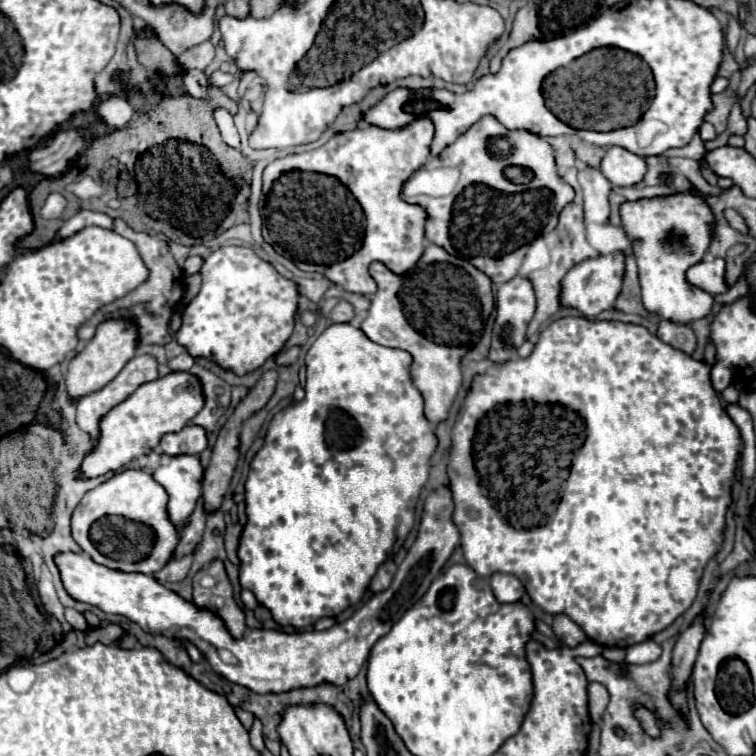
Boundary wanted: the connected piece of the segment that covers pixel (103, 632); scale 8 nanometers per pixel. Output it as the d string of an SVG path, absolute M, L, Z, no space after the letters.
M107 625L107 627L97 627L97 629L89 629L85 633L85 641L87 645L95 645L95 643L105 643L105 645L115 645L117 639L121 637L123 629L119 625Z

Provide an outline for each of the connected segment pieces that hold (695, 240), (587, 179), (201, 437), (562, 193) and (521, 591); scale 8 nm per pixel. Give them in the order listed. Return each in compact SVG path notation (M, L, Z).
M683 191L667 197L625 201L621 203L619 213L621 227L631 239L633 255L639 267L645 309L673 323L691 323L709 315L713 297L691 285L685 277L689 267L703 261L709 241L713 241L713 229L717 221L707 201L693 191Z
M581 167L579 169L579 183L583 189L583 201L585 201L585 225L599 223L609 225L609 191L611 183L601 175L599 169L593 167Z
M187 425L177 433L167 433L161 437L159 449L165 455L199 455L207 449L207 433L197 425Z
M487 115L479 119L467 133L463 133L453 145L449 145L441 155L433 157L425 167L459 167L461 179L455 191L449 197L413 197L411 203L421 205L427 211L425 237L443 247L449 255L461 257L483 271L495 285L501 285L513 279L525 259L529 243L543 231L543 213L541 211L559 211L573 201L575 191L567 185L555 171L553 149L551 145L531 135L529 131L509 131L495 117Z
M495 573L491 575L491 589L501 603L517 603L525 595L525 587L515 575Z

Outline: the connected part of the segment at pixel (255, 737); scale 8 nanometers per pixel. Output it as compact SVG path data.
M255 717L249 735L251 735L251 745L253 745L257 751L263 751L263 747L265 747L265 745L263 745L263 725L261 725L261 719L259 719L259 717Z

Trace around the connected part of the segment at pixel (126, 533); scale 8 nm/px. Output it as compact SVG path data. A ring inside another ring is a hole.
M127 469L115 473L109 481L85 493L81 503L73 511L71 535L75 543L95 563L101 563L111 569L129 571L129 573L135 571L135 573L153 575L171 559L171 553L179 541L179 533L169 521L165 505L167 505L167 493L151 477L151 473ZM101 515L119 515L119 517L97 519Z

